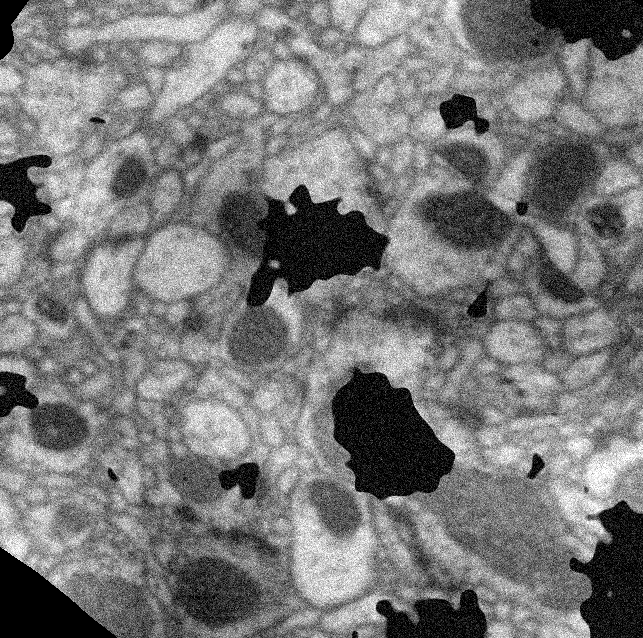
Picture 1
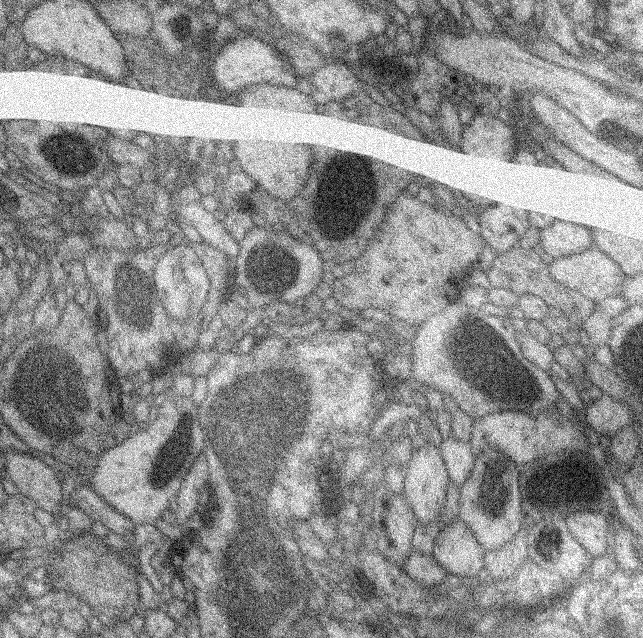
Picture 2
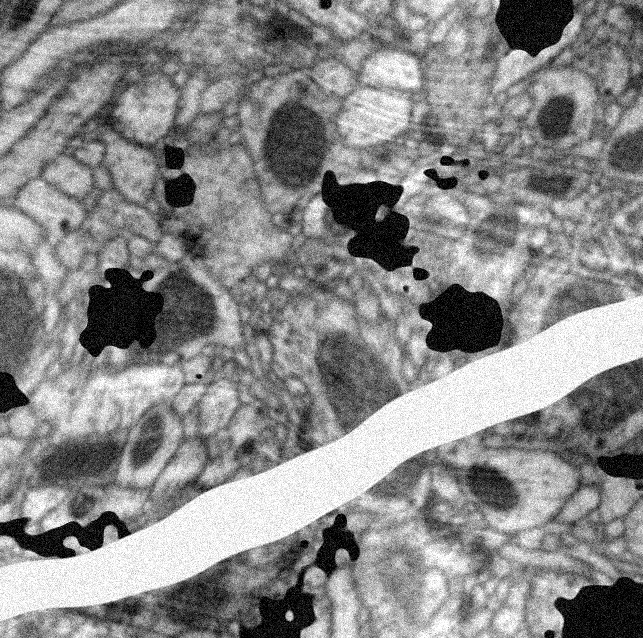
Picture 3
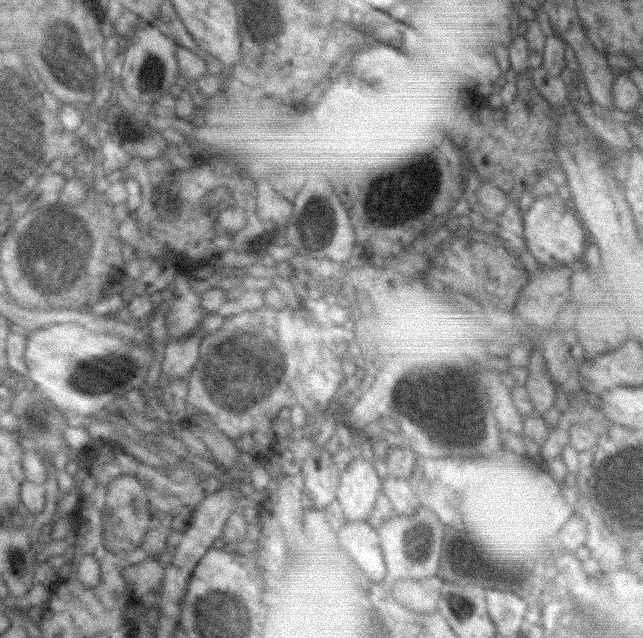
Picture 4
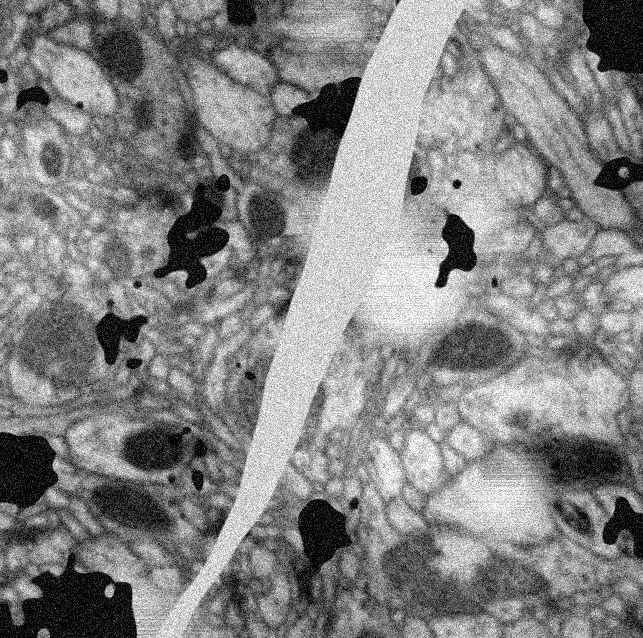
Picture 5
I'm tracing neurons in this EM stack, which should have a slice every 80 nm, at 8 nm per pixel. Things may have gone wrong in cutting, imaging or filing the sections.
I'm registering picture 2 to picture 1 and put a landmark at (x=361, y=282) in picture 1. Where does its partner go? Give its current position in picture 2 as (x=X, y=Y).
(x=385, y=319)

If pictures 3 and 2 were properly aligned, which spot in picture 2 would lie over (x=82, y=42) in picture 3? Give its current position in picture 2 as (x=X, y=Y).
(x=537, y=78)

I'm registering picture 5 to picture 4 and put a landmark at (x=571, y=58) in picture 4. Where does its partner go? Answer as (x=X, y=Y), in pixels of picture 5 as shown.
(x=492, y=6)

